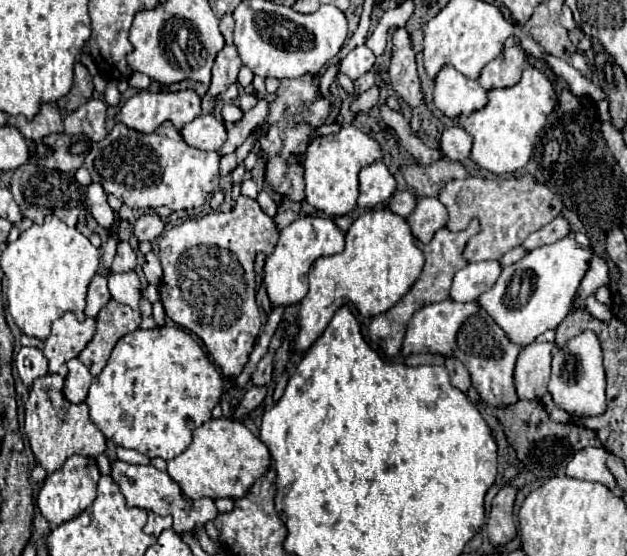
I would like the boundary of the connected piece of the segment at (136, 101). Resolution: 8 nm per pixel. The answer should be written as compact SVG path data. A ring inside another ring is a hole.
M193 89L151 93L139 91L125 101L115 121L127 123L127 127L151 133L163 119L171 119L175 127L183 127L201 115L201 97Z

